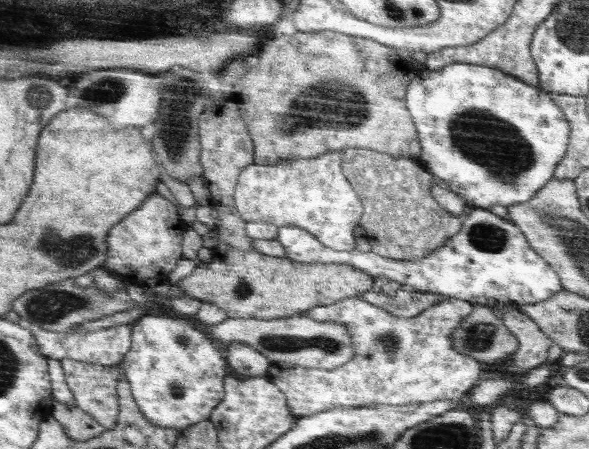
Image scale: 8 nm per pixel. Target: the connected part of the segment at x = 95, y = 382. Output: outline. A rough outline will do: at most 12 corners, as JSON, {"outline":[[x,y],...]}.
{"outline":[[59,360],[78,408],[106,429],[120,417],[118,369]]}

